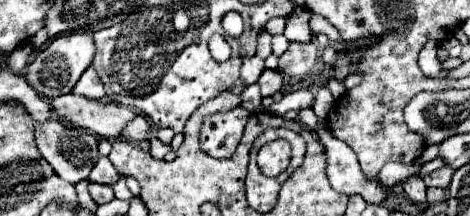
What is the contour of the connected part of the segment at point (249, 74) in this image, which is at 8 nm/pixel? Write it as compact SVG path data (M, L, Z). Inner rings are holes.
M259 56L245 57L241 66L243 82L247 82L247 85L256 83L263 70L265 70L265 62Z

